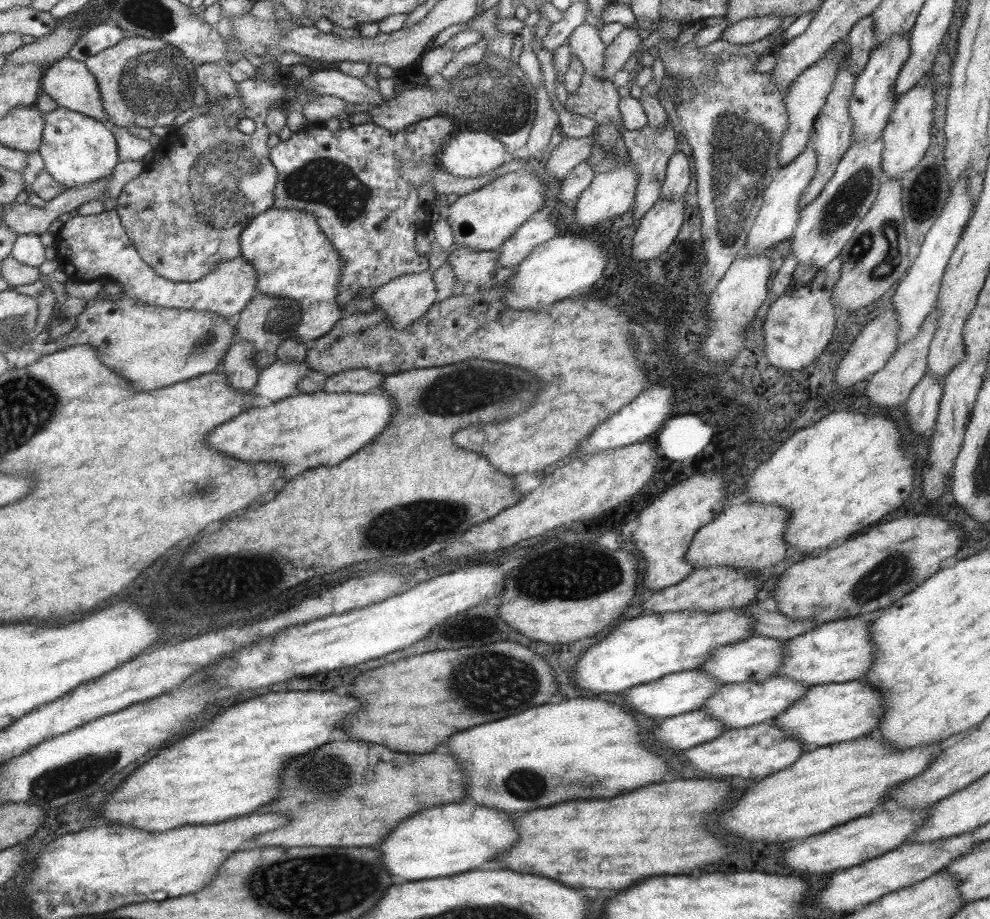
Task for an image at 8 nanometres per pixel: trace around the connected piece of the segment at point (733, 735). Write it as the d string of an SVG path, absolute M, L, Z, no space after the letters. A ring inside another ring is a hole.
M768 721L739 729L726 729L719 736L683 751L683 760L689 768L711 776L741 776L741 778L765 778L767 774L786 769L803 754L801 742L791 738L777 723Z

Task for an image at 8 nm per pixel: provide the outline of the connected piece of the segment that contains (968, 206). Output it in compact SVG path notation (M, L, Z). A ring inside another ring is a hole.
M963 174L963 177L958 178L953 183L941 215L937 217L937 220L933 222L924 235L919 254L911 259L907 274L892 294L891 307L894 308L894 313L897 314L898 319L898 344L905 344L913 340L919 329L922 328L923 321L935 309L943 273L950 262L951 253L954 252L955 245L958 244L958 240L963 233L963 226L973 209L969 186L966 186L968 182L969 179Z

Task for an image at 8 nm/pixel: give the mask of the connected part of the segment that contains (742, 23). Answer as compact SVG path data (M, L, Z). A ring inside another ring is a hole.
M769 13L760 17L747 17L739 20L733 26L725 27L719 39L729 44L749 44L766 38L768 34L779 30L783 16Z

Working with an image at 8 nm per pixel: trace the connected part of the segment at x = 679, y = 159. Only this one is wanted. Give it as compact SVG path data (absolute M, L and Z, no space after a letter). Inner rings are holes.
M675 152L668 160L663 184L660 188L660 199L681 198L685 194L685 188L689 186L691 170L689 160L683 153Z

